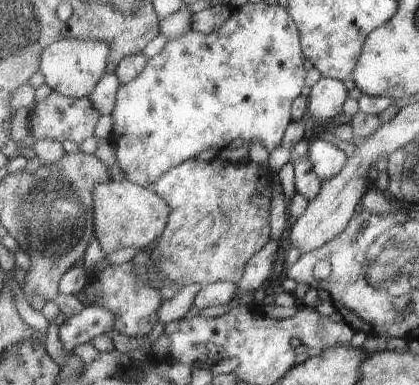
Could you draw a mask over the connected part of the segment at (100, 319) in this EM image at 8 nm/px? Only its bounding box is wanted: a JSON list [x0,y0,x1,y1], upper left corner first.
[60,306,115,353]

